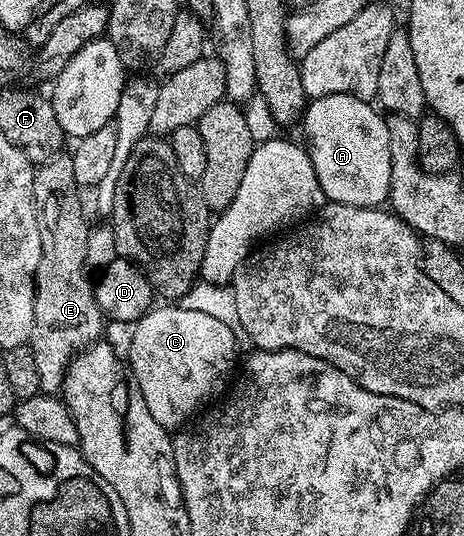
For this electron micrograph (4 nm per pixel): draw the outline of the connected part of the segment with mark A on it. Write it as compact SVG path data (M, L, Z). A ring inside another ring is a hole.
M336 94L314 98L306 105L303 127L309 137L307 149L328 201L380 207L388 203L391 188L391 140L387 121L369 102L357 106L354 98L354 94Z

